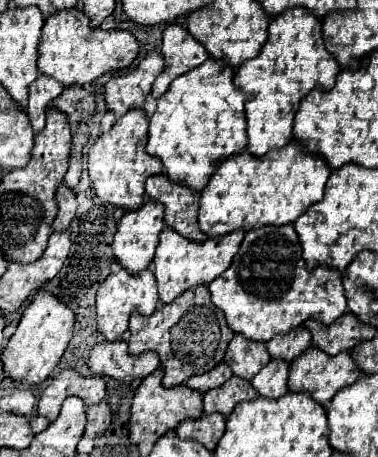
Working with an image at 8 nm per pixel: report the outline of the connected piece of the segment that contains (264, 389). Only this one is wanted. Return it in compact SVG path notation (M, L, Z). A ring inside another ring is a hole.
M271 360L253 380L251 386L255 386L257 394L263 398L281 398L289 392L287 388L287 376L289 366L281 360Z

